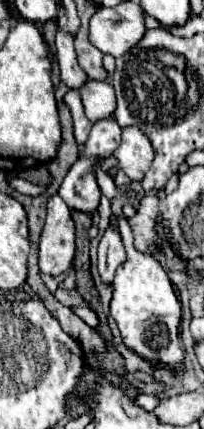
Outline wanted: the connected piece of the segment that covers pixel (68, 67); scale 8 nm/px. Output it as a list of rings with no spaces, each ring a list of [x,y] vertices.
[[[59,29],[55,45],[57,45],[57,61],[59,61],[59,69],[61,69],[61,81],[69,89],[83,87],[83,83],[87,83],[89,77],[77,63],[77,55],[75,55],[75,49],[73,49],[71,33]]]

